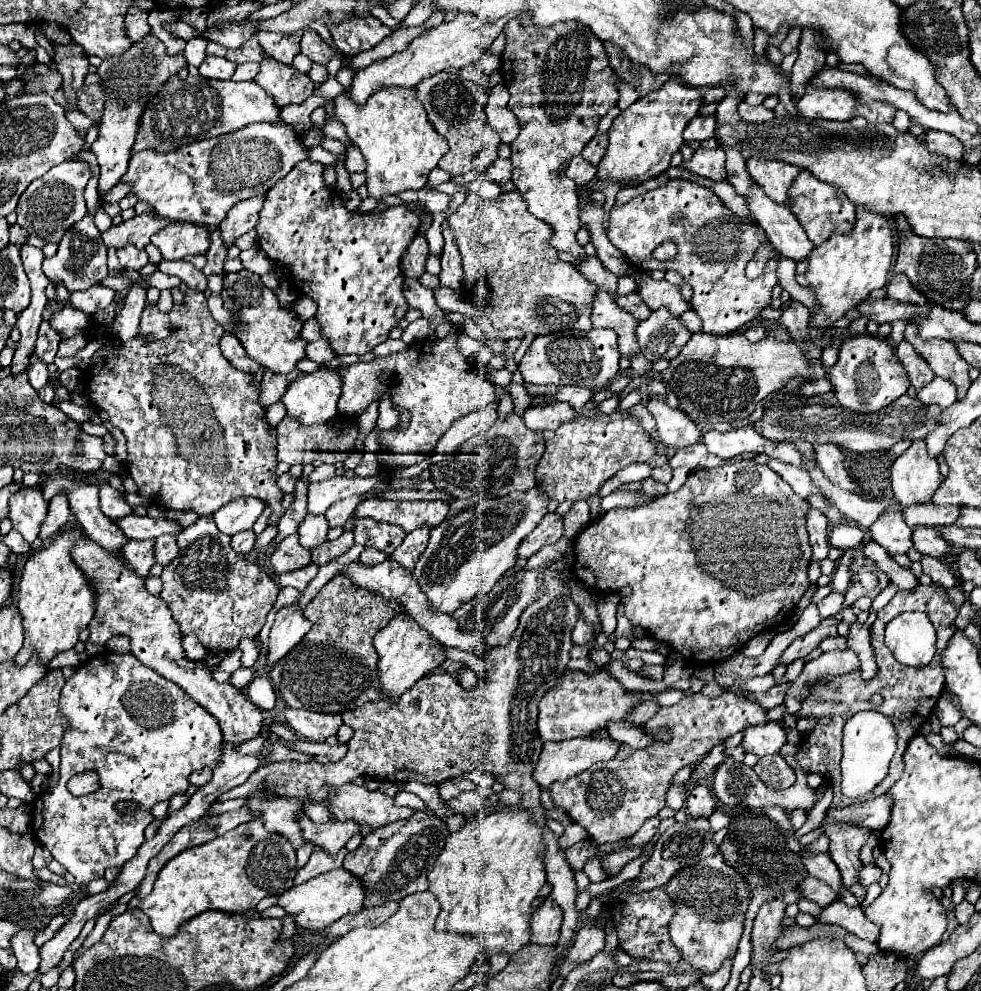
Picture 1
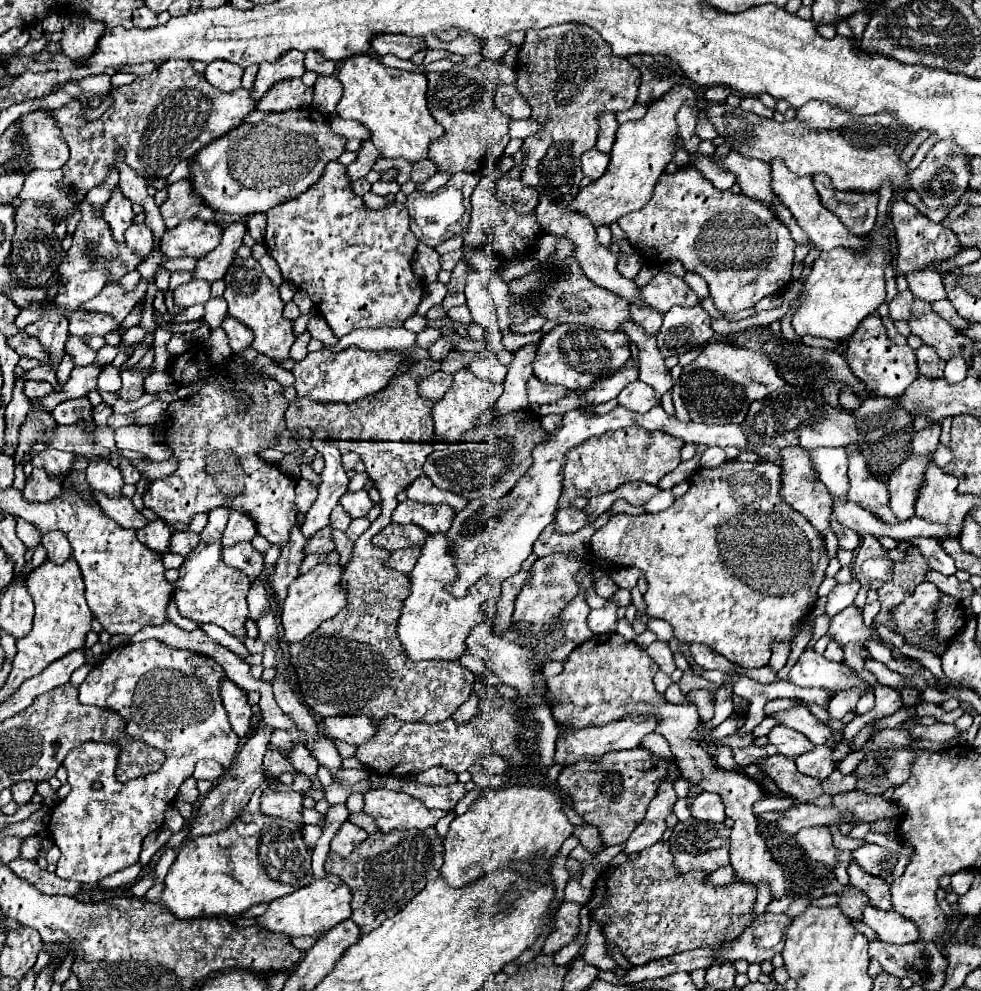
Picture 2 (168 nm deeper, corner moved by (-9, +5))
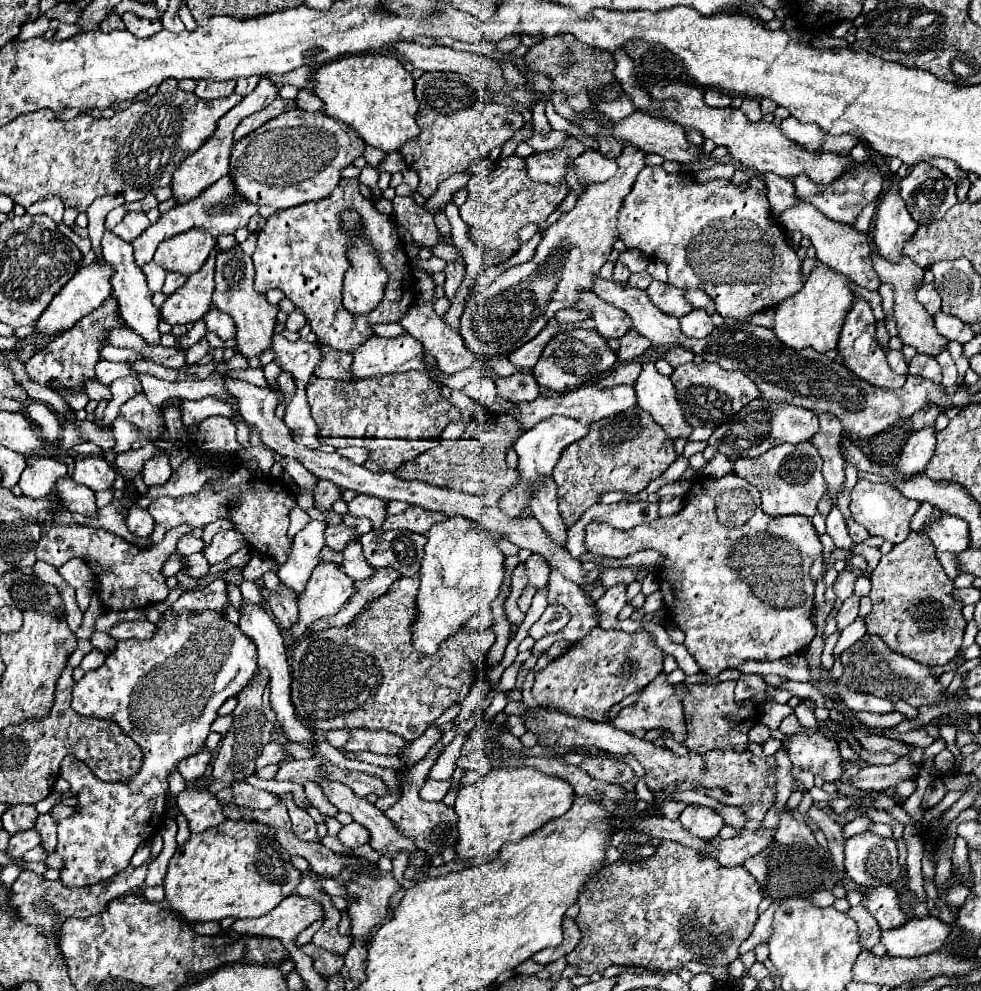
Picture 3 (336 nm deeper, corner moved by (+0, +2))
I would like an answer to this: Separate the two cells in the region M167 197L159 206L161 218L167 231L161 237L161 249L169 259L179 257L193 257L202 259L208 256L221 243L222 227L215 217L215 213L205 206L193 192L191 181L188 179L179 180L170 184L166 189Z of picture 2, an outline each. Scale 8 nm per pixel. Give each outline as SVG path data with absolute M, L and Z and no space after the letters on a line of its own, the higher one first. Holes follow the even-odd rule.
M190 180L174 182L166 191L167 197L159 206L159 212L167 229L177 227L185 220L201 220L220 226L215 213L193 192Z
M185 220L175 228L167 229L161 237L161 249L169 259L179 257L193 257L202 259L208 256L221 243L222 227L201 220Z

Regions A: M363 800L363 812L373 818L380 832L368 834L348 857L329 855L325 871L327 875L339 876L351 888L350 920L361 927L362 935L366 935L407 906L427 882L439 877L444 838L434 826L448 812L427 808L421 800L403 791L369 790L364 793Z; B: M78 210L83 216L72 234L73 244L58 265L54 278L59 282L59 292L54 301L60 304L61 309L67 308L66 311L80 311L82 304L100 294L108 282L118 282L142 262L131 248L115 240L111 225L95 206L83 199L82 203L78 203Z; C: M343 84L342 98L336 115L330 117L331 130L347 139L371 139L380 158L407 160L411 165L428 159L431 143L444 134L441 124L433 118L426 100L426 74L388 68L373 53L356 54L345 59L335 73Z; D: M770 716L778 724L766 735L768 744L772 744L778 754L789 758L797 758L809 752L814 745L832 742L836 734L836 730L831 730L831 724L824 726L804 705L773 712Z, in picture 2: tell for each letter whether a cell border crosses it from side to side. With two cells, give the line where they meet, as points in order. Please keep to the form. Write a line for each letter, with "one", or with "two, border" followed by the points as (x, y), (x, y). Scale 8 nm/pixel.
A: two, border (433, 826), (430, 825), (423, 829), (406, 828), (380, 831)
B: one
C: two, border (336, 115), (358, 121), (369, 132), (370, 138)
D: two, border (778, 724), (781, 723), (800, 731), (814, 744)

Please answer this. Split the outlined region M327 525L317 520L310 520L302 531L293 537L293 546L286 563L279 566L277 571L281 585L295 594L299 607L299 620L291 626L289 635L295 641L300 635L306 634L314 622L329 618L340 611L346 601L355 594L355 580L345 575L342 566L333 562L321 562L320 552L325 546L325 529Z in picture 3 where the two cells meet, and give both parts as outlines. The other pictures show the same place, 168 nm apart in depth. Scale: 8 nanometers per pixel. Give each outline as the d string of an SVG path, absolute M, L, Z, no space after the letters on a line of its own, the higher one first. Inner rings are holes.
M310 520L310 523L293 537L289 558L279 566L278 580L291 594L295 594L295 598L306 590L314 569L321 562L320 552L325 546L326 526L320 521Z
M320 562L314 569L306 590L303 590L302 595L298 596L297 603L299 607L299 620L291 626L289 635L295 641L300 635L306 634L309 631L310 626L313 626L314 622L322 618L329 618L331 615L335 615L340 611L346 601L355 594L355 580L345 575L342 571L342 566L333 562Z

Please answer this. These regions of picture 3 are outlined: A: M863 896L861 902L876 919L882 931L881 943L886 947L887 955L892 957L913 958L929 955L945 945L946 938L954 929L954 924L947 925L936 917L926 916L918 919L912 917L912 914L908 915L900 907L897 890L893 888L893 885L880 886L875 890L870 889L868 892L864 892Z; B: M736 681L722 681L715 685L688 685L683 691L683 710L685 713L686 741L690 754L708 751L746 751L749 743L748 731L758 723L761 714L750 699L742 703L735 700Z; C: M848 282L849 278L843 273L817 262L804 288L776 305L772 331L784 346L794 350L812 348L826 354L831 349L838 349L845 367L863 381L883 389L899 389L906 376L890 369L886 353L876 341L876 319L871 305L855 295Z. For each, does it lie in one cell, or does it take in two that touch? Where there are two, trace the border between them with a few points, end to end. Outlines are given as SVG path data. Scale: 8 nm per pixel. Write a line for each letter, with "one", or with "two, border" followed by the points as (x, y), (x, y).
A: two, border (911, 917), (900, 926), (882, 931)
B: one
C: two, border (854, 294), (851, 306), (843, 318), (836, 348)

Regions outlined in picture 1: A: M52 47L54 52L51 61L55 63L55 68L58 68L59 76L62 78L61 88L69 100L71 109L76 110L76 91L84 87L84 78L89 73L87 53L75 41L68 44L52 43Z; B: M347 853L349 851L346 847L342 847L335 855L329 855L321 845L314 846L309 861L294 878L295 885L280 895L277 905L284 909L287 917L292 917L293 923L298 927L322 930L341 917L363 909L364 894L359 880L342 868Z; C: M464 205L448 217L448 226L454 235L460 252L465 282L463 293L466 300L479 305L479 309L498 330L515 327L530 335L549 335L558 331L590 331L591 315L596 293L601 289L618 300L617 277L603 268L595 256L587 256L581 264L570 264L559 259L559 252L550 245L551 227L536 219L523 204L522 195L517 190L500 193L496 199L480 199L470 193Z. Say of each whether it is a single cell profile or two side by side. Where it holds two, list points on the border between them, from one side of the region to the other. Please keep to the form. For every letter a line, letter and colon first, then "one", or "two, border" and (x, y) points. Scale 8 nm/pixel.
A: one
B: two, border (341, 868), (334, 868), (309, 880), (295, 884)
C: two, border (576, 265), (575, 267), (598, 288)

